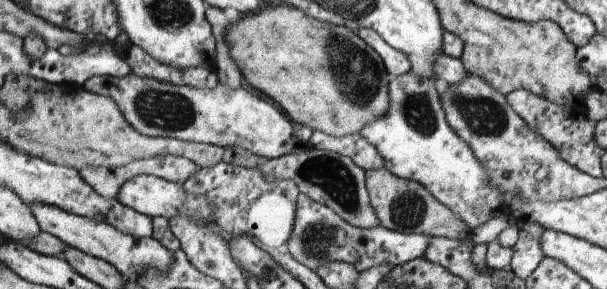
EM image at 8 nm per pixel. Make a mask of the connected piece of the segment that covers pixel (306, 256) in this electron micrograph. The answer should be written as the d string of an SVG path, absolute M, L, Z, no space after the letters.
M299 193L298 216L291 240L288 241L288 248L296 261L310 270L316 271L325 262L345 262L354 265L356 270L361 273L373 266L381 264L398 266L424 257L429 249L431 237L424 234L399 233L383 226L367 229L354 227L332 209L312 201L304 193Z

